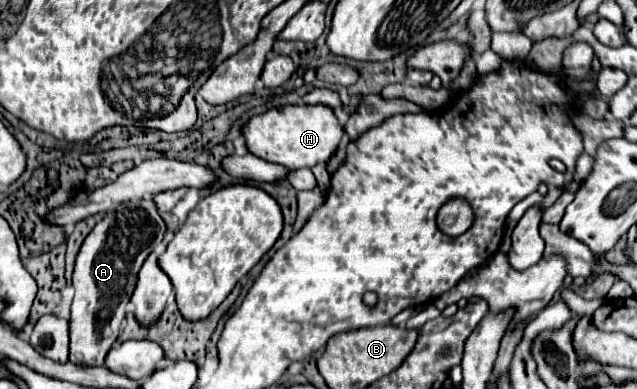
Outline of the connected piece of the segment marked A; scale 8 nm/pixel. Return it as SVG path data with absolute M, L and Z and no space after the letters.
M144 198L138 202L138 206L130 208L120 208L110 214L106 214L94 230L86 236L86 240L80 246L80 252L74 262L74 272L72 272L72 286L76 290L74 302L72 302L72 312L70 312L70 362L80 364L80 366L102 366L104 358L116 342L120 326L126 316L126 304L134 292L136 286L136 276L146 260L146 256L154 250L154 244L164 238L166 224L158 214L158 208L152 198Z

